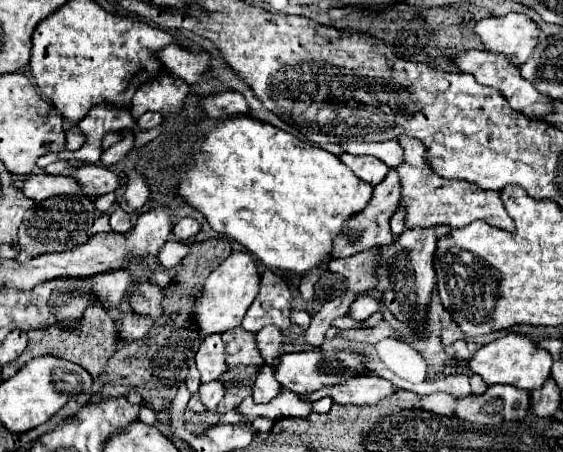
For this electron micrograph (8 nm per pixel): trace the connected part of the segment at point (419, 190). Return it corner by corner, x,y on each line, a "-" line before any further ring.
399,138
401,146
405,148
405,164
397,168
401,184
403,184
403,198
407,200
407,216
405,224
407,228
425,228
425,226
435,226
435,224
449,224
455,228
467,226
473,220
485,220
493,226
499,226
503,230
513,232
515,222
509,218
505,212
501,192
497,190
483,190
477,184
465,182
465,180
445,180
439,176
431,164
425,160
427,148
421,140
417,138

